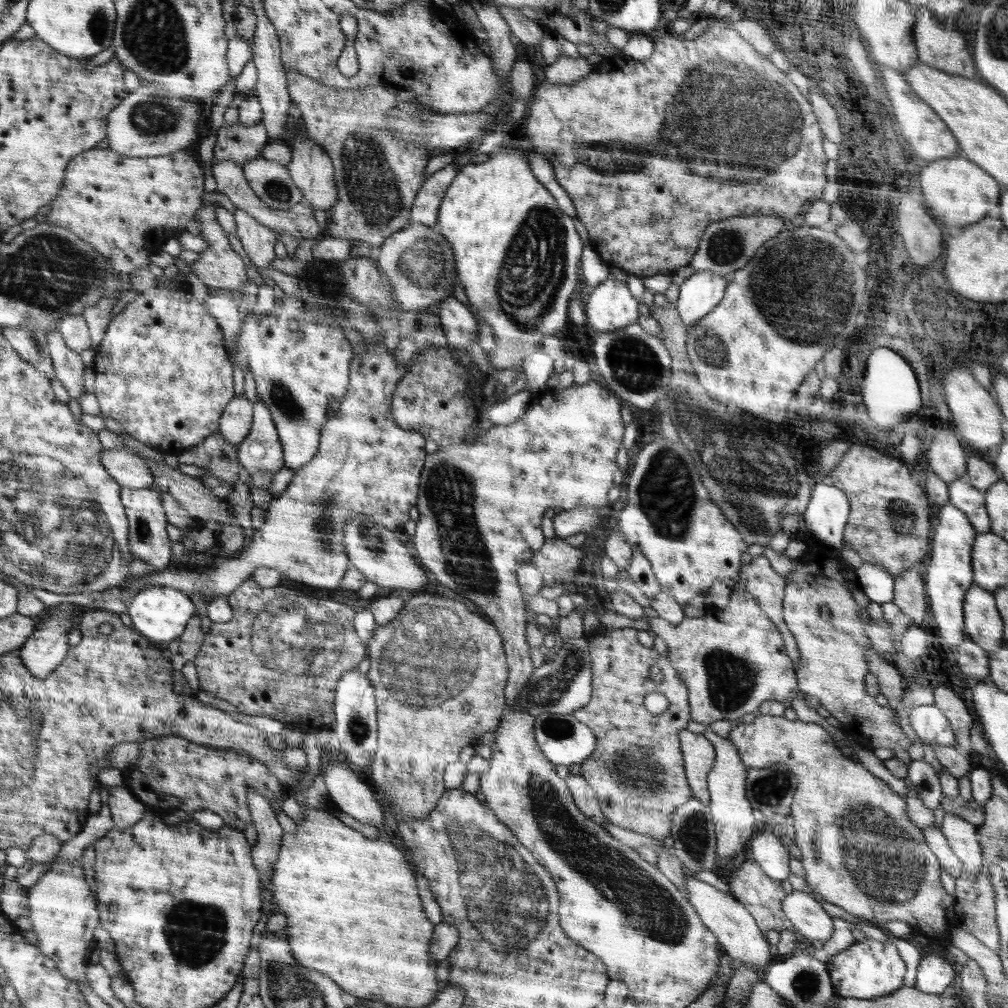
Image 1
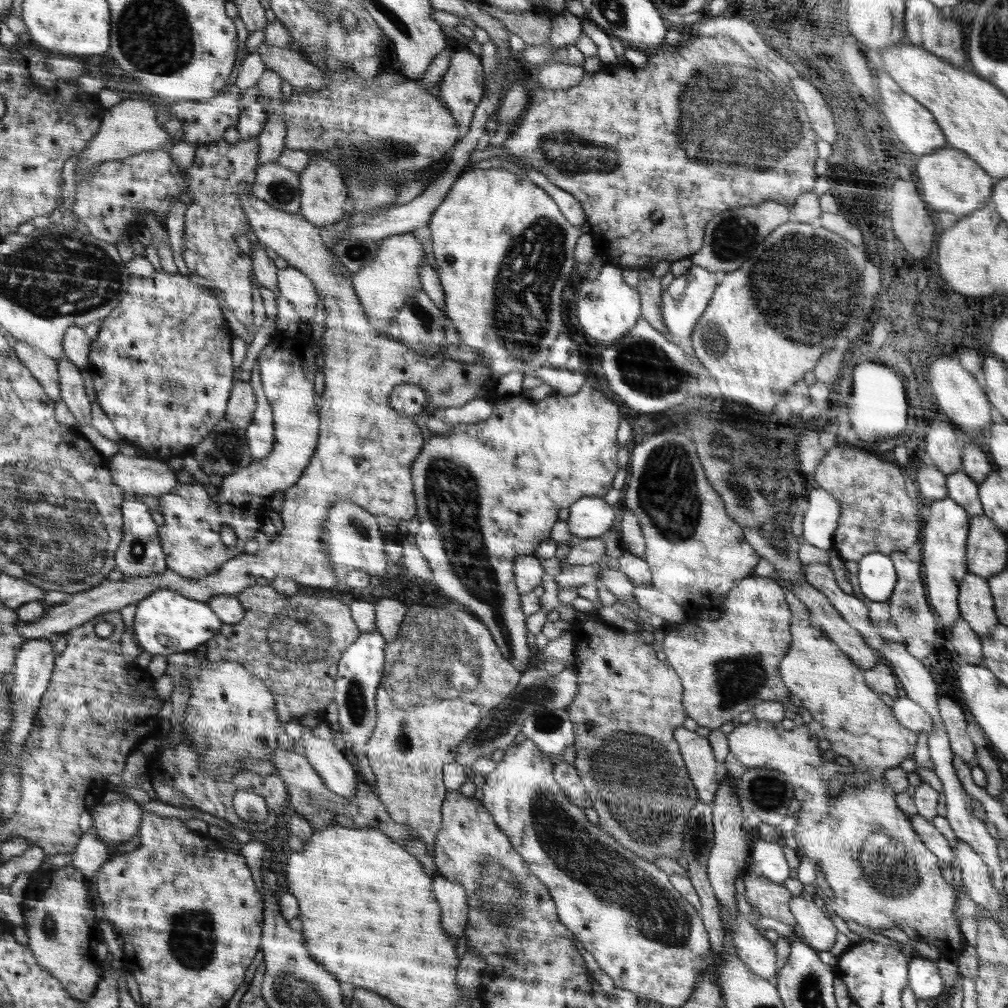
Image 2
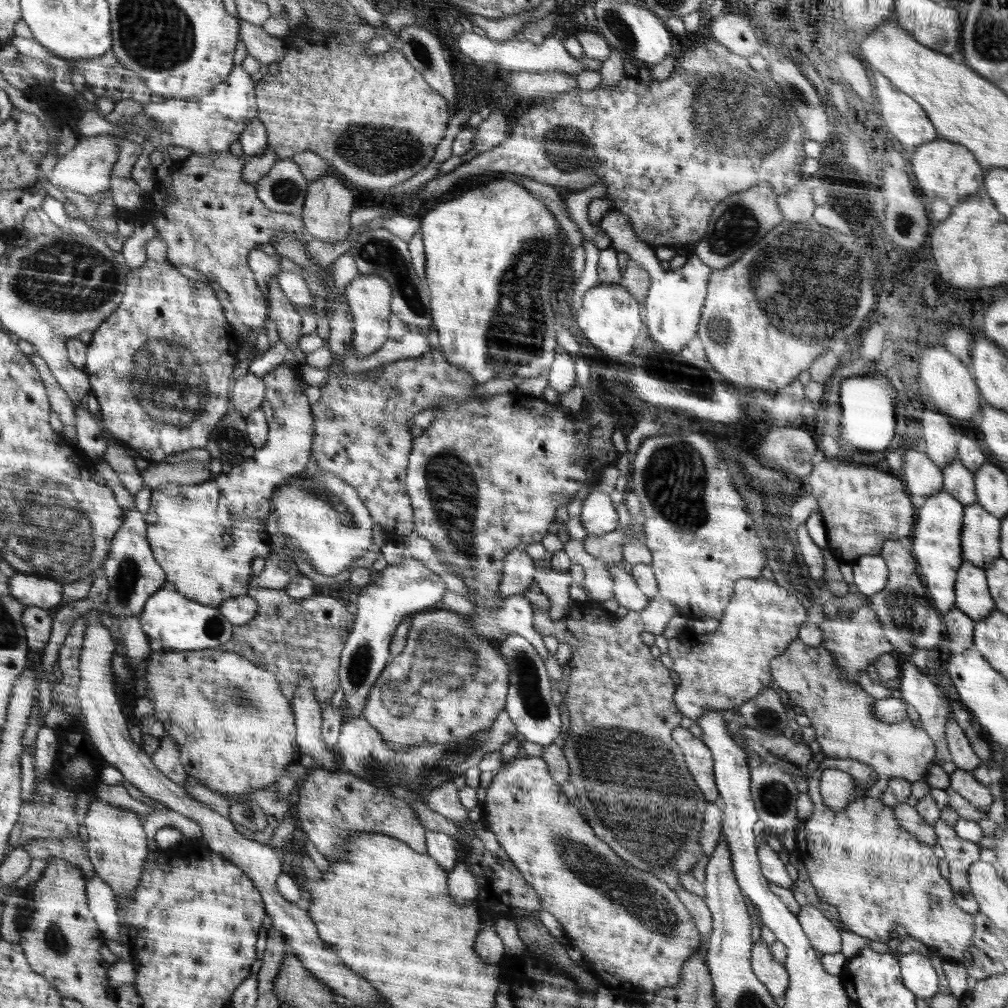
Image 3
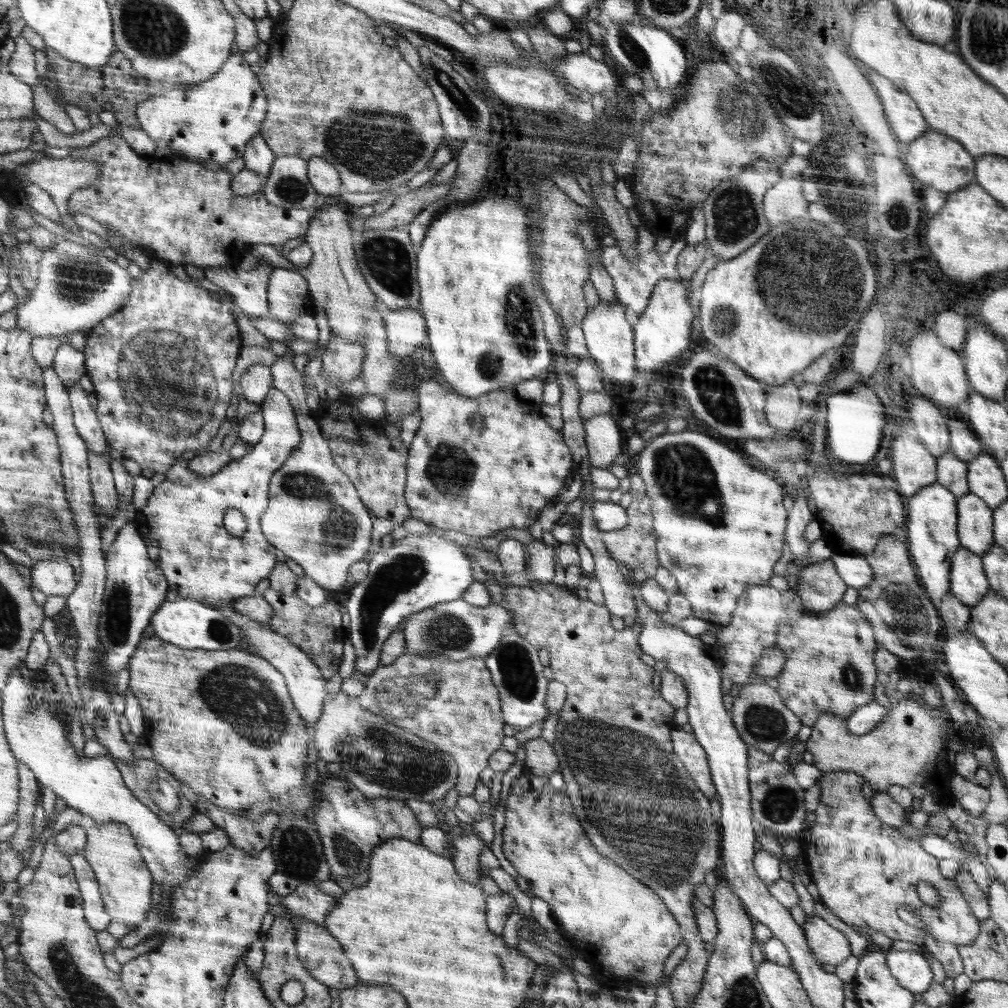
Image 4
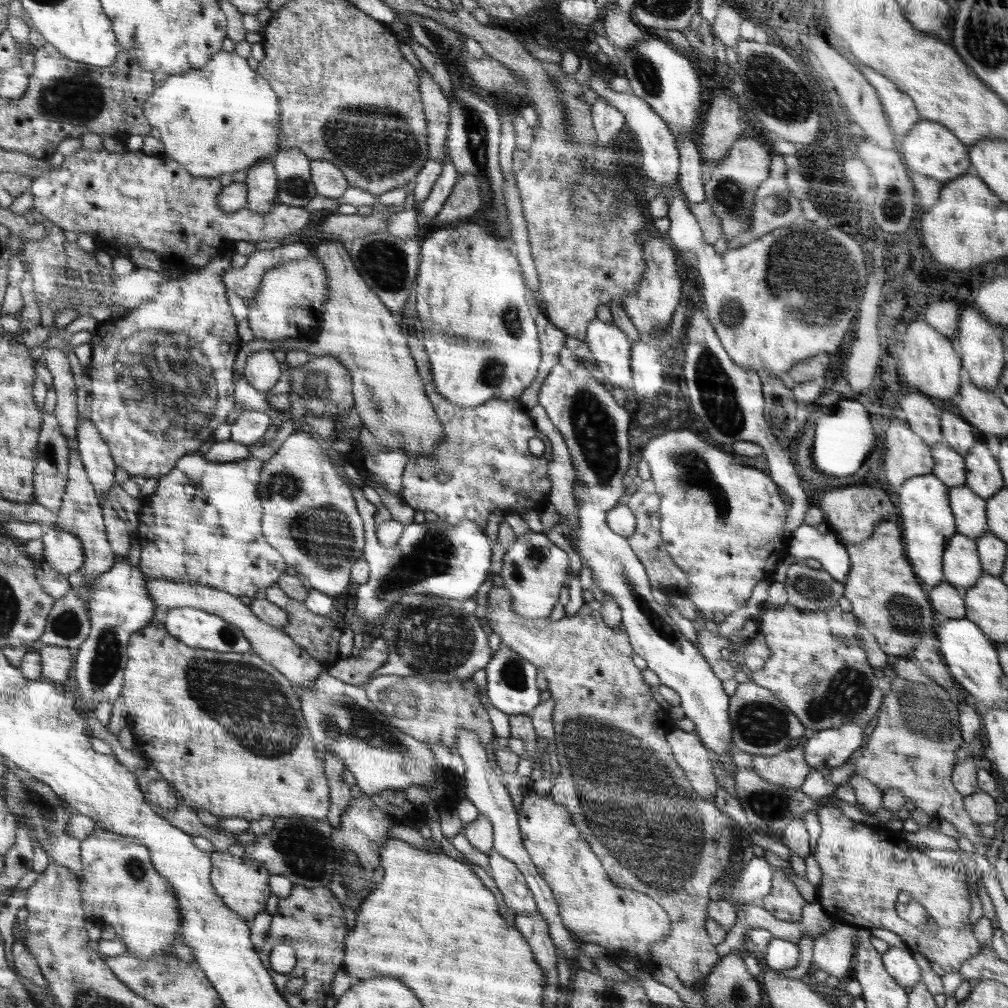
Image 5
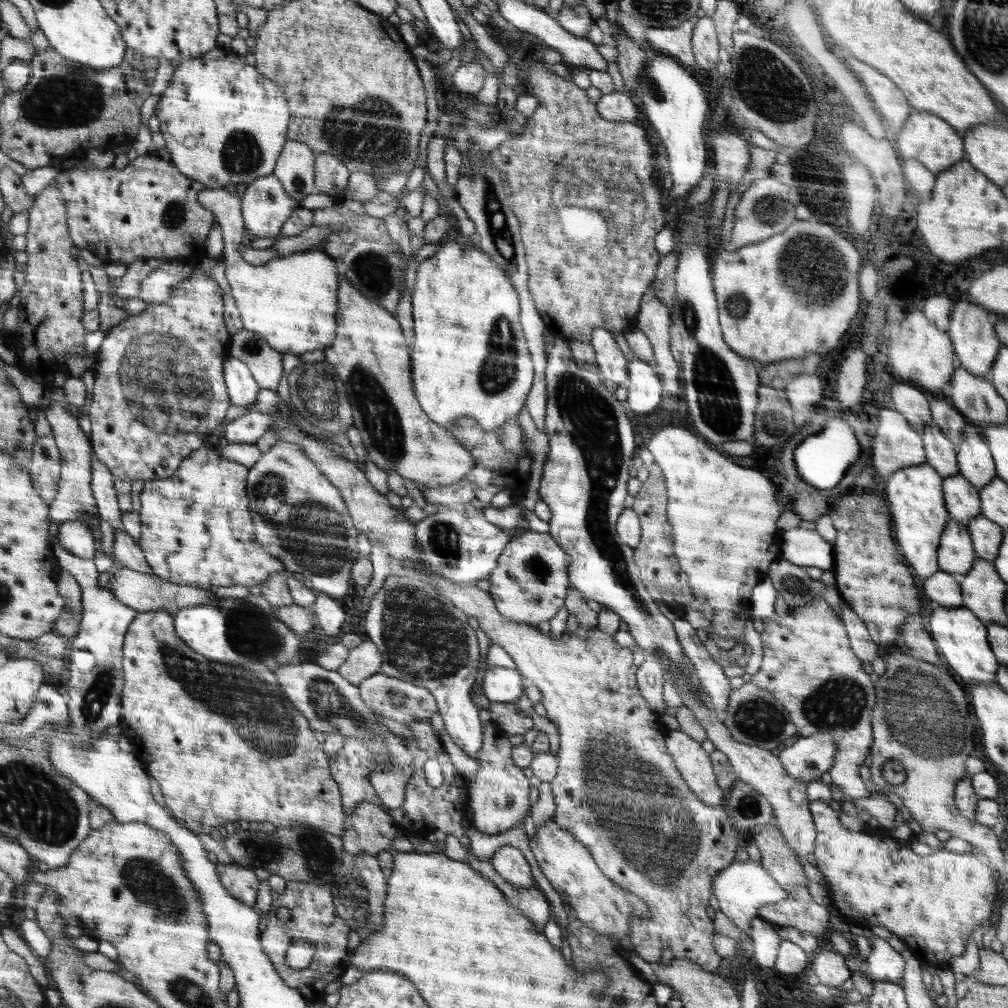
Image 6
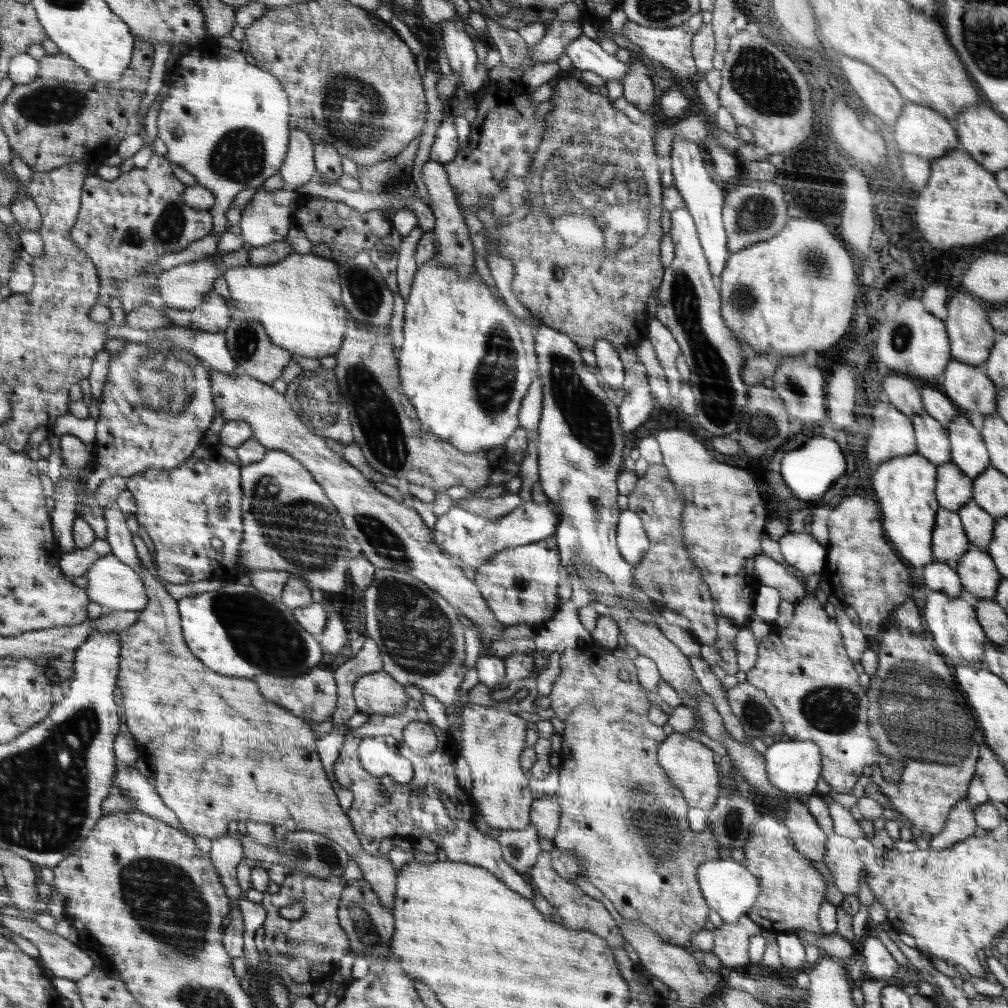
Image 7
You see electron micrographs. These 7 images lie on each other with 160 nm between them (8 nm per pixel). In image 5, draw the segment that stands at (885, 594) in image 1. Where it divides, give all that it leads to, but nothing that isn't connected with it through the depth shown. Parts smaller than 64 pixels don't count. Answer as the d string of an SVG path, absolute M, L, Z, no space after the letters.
M804 523L788 538L788 556L794 557L797 563L804 564L807 559L814 559L834 580L846 582L850 558L843 542L833 532L822 534L816 526Z

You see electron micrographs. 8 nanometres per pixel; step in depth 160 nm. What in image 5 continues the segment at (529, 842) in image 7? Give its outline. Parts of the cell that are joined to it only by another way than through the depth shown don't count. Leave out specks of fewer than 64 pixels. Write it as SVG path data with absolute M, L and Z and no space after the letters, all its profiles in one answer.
M492 849L489 856L489 873L492 880L502 894L504 904L515 913L515 915L526 913L528 904L532 902L532 894L527 888L525 878L520 869L504 855L498 854Z

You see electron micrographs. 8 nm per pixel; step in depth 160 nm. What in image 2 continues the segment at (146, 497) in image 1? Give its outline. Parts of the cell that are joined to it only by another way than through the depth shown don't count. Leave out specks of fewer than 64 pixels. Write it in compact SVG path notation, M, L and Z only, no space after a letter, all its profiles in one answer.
M131 493L124 497L124 539L116 552L116 561L118 568L123 572L124 579L128 576L143 577L150 574L158 574L166 571L168 567L168 558L165 552L160 548L158 540L158 526L154 523L150 509L147 504L140 502Z

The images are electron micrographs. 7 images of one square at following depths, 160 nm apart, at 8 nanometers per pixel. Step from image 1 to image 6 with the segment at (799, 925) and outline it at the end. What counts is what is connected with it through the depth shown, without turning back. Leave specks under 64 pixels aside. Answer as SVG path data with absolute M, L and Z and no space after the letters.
M833 950L814 953L810 967L818 976L820 984L834 986L834 988L842 988L844 982L851 977L851 972L846 966L844 958Z

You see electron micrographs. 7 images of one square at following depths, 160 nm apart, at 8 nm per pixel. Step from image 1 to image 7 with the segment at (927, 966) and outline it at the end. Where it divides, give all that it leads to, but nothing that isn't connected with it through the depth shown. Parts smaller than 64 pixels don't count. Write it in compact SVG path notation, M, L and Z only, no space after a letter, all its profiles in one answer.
M866 932L862 942L861 959L866 977L880 980L897 975L899 964L872 932Z

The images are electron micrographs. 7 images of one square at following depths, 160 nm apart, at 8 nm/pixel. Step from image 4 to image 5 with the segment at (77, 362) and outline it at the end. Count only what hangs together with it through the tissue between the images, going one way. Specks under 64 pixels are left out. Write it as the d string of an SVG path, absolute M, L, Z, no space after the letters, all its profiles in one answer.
M49 348L41 351L41 358L46 362L44 370L48 370L53 377L53 389L57 395L57 404L52 414L67 446L74 446L78 442L79 422L77 384L67 353L58 348Z

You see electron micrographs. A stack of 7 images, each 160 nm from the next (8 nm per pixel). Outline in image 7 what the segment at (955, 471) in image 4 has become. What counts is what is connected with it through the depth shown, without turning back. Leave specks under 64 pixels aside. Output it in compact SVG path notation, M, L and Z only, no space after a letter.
M925 412L912 420L917 454L926 457L936 466L951 462L949 436L946 428Z

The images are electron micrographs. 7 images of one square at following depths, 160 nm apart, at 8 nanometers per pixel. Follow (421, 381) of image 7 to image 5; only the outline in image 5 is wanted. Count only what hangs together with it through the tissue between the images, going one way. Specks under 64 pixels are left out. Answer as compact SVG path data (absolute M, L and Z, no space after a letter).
M478 218L438 227L420 243L422 258L413 295L424 331L423 346L430 363L434 392L462 408L479 406L492 399L518 400L538 374L541 350L538 329L527 303L528 288L517 257Z

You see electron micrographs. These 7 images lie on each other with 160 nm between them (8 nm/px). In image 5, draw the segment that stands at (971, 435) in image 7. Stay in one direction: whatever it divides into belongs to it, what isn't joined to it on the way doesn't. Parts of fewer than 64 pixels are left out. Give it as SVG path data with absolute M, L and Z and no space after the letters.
M974 442L972 449L964 457L966 487L982 498L988 499L1004 488L999 462L986 444Z

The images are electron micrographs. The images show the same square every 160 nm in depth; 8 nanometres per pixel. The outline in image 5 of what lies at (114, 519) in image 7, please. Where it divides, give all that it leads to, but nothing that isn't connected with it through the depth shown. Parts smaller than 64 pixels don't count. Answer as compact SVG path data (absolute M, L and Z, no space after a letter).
M79 418L77 446L86 475L96 489L98 500L108 499L108 492L115 481L116 467L110 449L89 419Z

